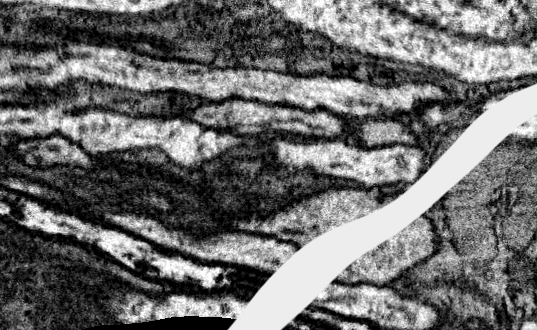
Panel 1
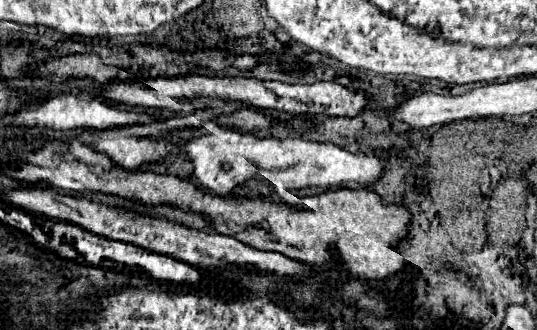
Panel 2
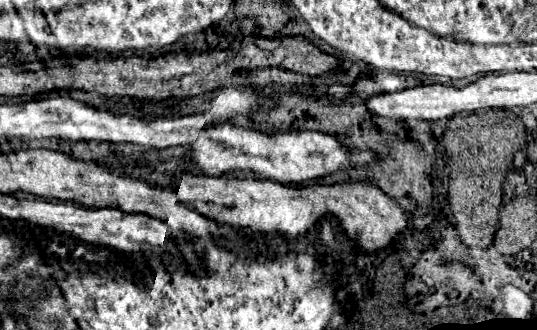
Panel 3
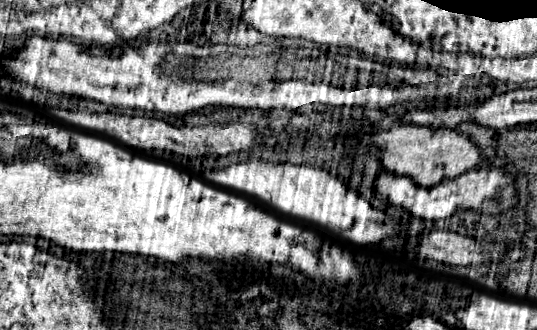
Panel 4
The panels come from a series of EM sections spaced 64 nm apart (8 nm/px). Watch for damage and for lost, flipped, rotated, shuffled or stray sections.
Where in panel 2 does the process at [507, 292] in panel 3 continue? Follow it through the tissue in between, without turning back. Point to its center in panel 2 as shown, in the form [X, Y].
[518, 320]

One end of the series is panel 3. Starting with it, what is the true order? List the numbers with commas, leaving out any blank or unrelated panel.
3, 2, 1, 4

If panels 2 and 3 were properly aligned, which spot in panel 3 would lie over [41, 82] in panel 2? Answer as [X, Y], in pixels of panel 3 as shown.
[17, 89]

